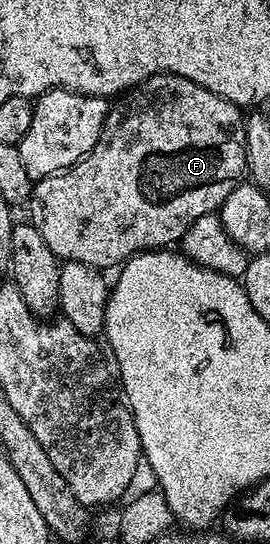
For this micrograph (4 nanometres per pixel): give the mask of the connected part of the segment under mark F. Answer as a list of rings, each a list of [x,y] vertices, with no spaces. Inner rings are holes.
[[[159,72],[156,76],[148,76],[136,88],[128,89],[116,103],[110,107],[107,118],[103,122],[103,130],[99,134],[99,142],[95,142],[92,150],[78,164],[72,164],[64,172],[56,172],[47,178],[36,181],[33,192],[29,195],[27,201],[28,219],[35,226],[35,230],[39,230],[39,234],[43,234],[43,242],[47,242],[47,246],[51,246],[58,261],[74,260],[75,262],[83,262],[92,268],[108,270],[108,268],[114,267],[113,269],[116,269],[124,264],[129,257],[136,256],[138,252],[161,250],[166,246],[176,245],[184,232],[196,220],[212,212],[217,212],[227,198],[227,194],[231,194],[231,190],[235,190],[246,175],[245,116],[242,109],[238,105],[232,104],[231,101],[225,100],[219,94],[191,82],[191,78],[183,78],[173,72]]]

